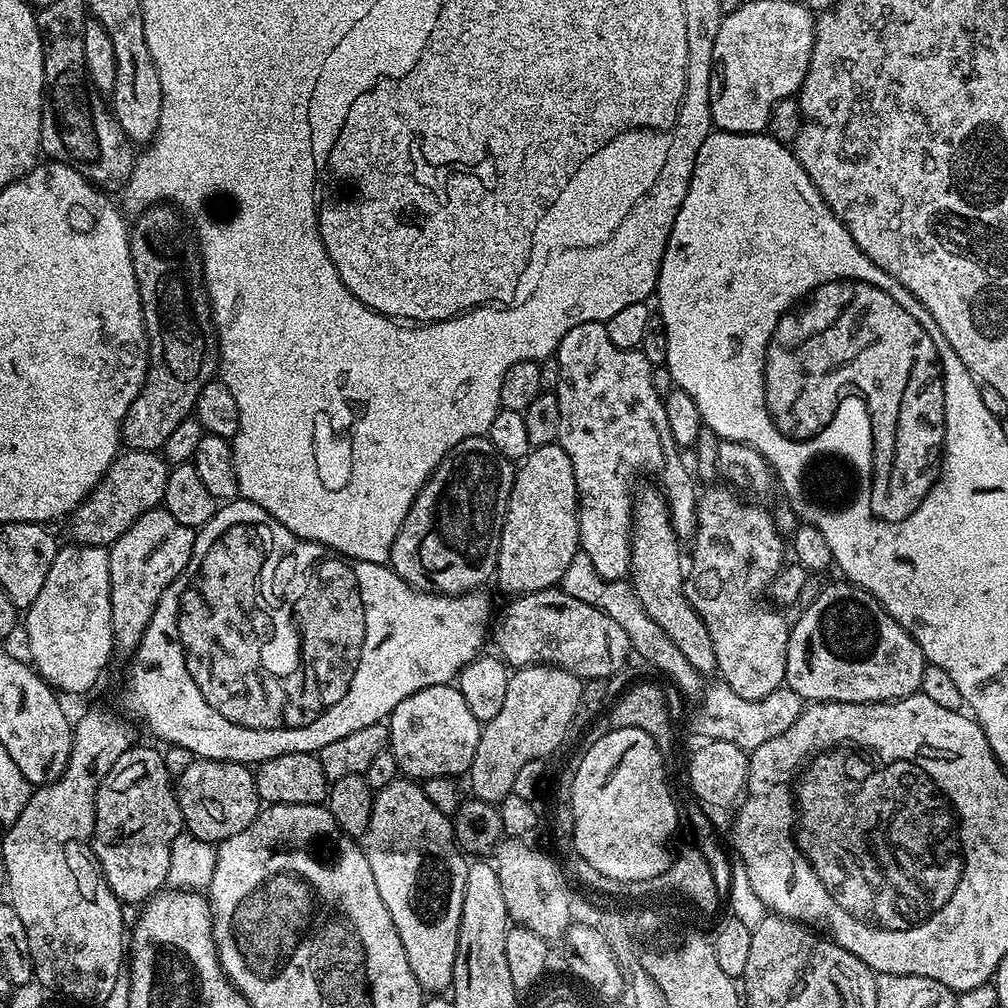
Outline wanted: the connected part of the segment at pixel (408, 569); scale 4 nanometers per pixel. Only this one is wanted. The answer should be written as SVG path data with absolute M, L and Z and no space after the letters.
M471 436L462 442L458 442L458 446L454 446L454 450L448 452L448 456L433 472L431 478L422 486L422 490L414 498L414 502L410 506L410 510L406 514L406 518L402 522L402 526L398 530L398 534L392 543L392 555L390 557L390 567L393 572L397 572L402 579L416 588L419 592L438 592L442 596L462 596L466 592L475 592L483 589L487 580L491 581L496 574L496 563L498 562L498 546L502 538L502 526L506 518L506 510L508 509L508 499L510 498L510 490L512 483L516 477L516 468L513 461L508 460L501 452L492 445L492 441L487 436Z

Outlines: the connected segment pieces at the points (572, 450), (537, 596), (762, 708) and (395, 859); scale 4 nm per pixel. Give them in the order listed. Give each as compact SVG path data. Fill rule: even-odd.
M582 322L582 326L574 326L574 330L570 330L566 338L562 338L554 355L558 366L562 366L562 382L558 382L555 391L560 411L558 442L562 450L570 454L570 466L574 466L574 482L580 491L580 551L590 558L590 562L594 562L594 570L598 570L602 578L623 581L632 567L632 483L635 482L636 475L639 472L653 472L661 480L659 483L662 485L664 499L668 501L672 525L678 534L695 533L698 491L692 485L690 472L688 477L687 470L680 465L682 452L672 443L670 422L666 422L664 397L658 394L658 390L654 390L654 366L644 357L643 352L635 348L614 346L603 324Z
M560 586L528 592L507 602L494 620L495 651L513 669L527 664L553 664L584 680L602 680L612 678L630 657L626 630L614 618L572 598Z
M720 682L717 685L717 688L710 689L704 696L704 712L696 716L696 732L704 736L700 738L705 741L734 742L734 746L743 748L749 754L762 746L762 742L770 742L770 738L786 734L786 730L794 726L806 707L800 695L787 686L774 690L774 694L766 694L766 698L747 700L738 698L738 694L734 694L734 690L730 690L727 684Z
M398 778L394 782L390 782L390 786L375 793L372 801L372 813L370 814L370 826L367 836L363 837L362 847L370 862L370 870L374 870L374 882L378 882L378 894L382 894L382 902L386 902L386 910L390 910L390 918L394 918L398 938L402 938L402 946L406 950L406 962L410 962L410 970L414 970L414 978L418 978L420 987L424 989L425 993L447 993L452 987L452 979L454 978L454 958L458 950L458 926L462 918L462 894L468 873L465 853L456 842L456 829L453 821L446 814L442 814L442 810L438 810L438 806L434 806L434 802L430 802L430 798L426 798L423 787L415 779Z

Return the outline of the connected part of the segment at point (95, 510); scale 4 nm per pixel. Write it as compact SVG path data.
M121 451L105 470L103 478L93 486L91 494L71 512L71 539L99 548L113 544L122 534L126 534L126 530L130 530L130 526L134 526L134 522L138 522L138 518L142 518L142 514L151 508L161 507L169 471L170 465L159 451Z

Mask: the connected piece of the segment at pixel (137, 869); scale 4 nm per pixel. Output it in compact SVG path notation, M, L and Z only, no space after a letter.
M140 747L126 750L126 754L114 762L96 795L96 835L92 841L92 853L96 855L100 873L106 878L110 890L124 906L143 905L168 884L170 846L174 838L185 831L182 810L176 801L174 778L166 770L163 751L159 747Z

